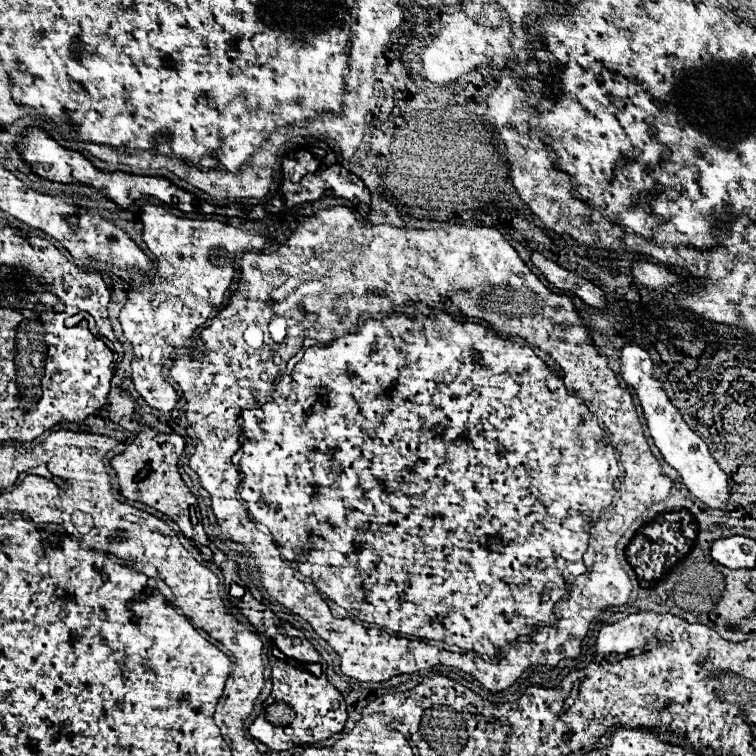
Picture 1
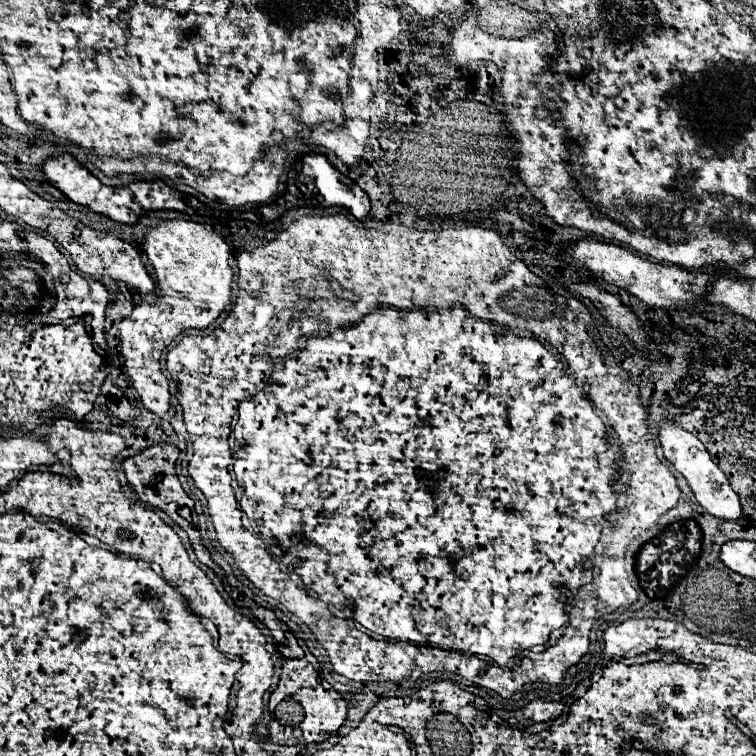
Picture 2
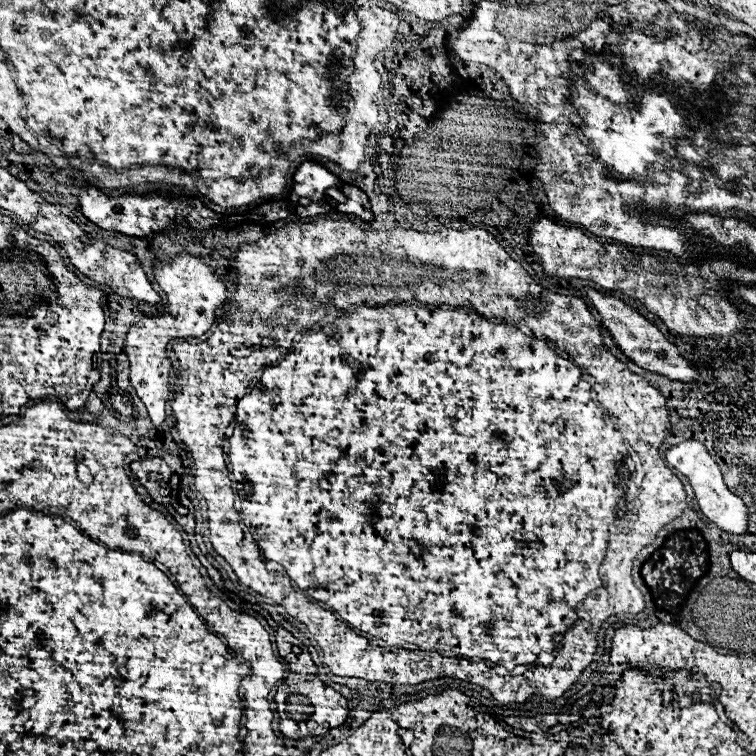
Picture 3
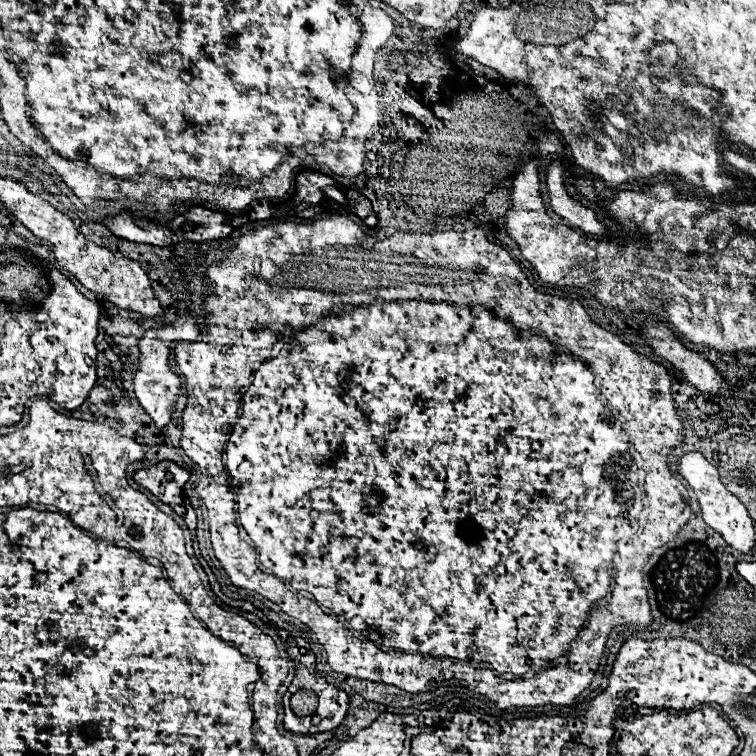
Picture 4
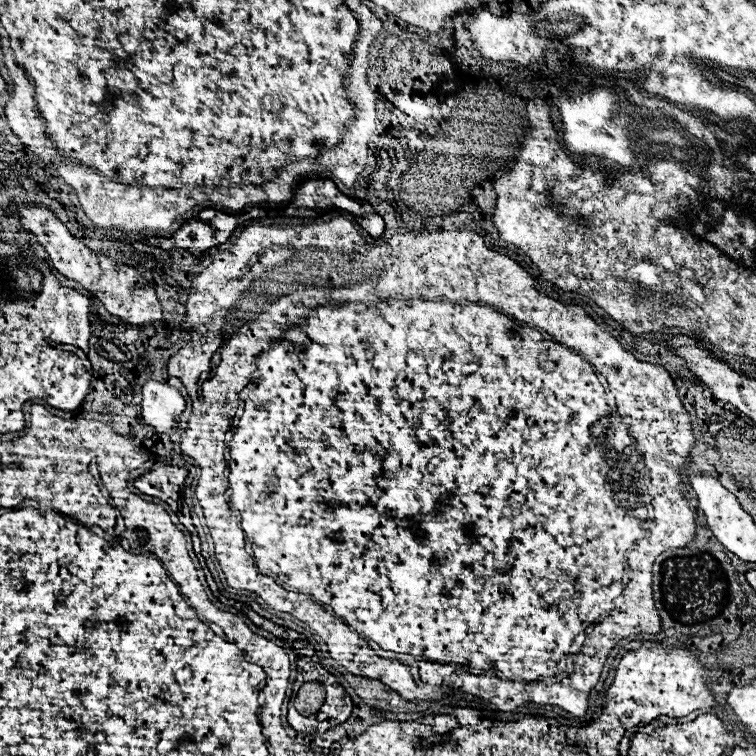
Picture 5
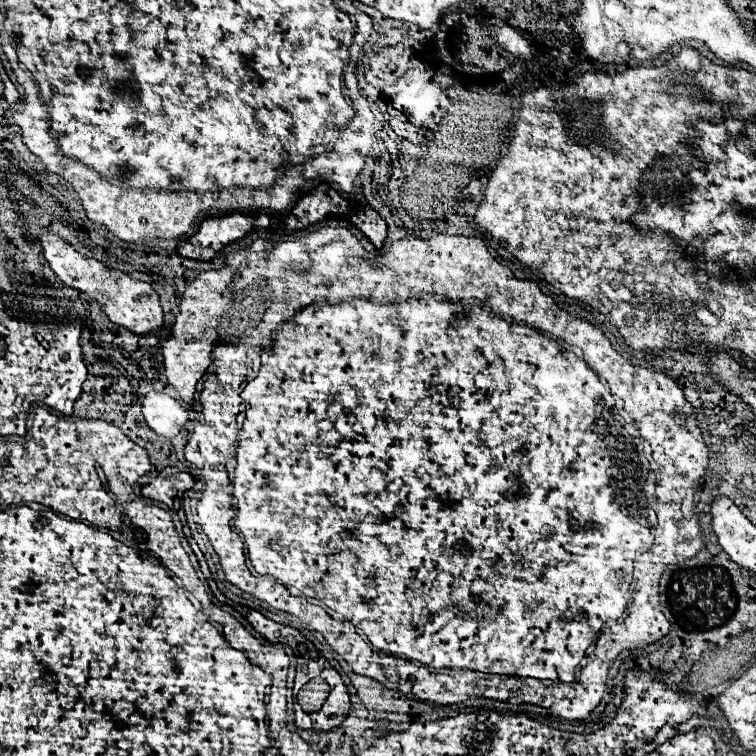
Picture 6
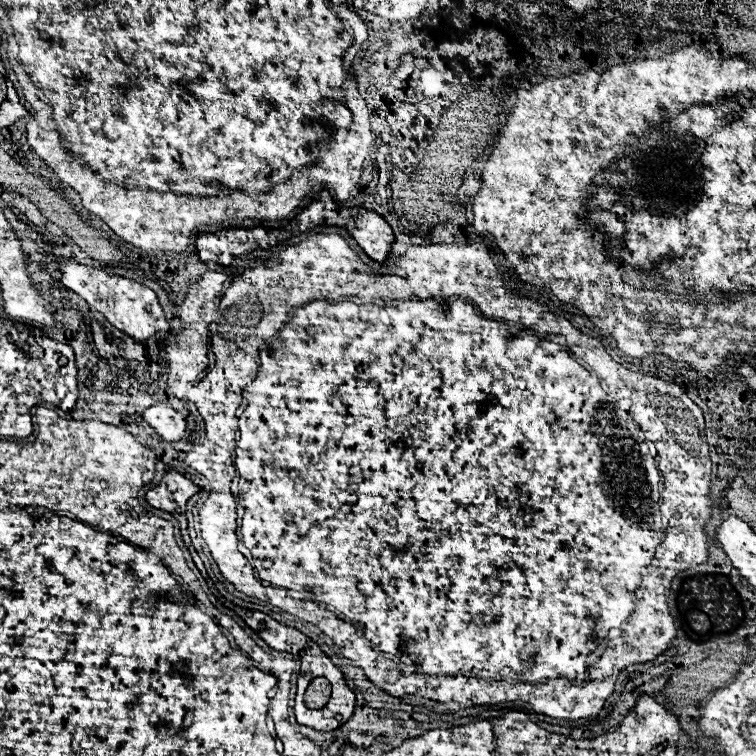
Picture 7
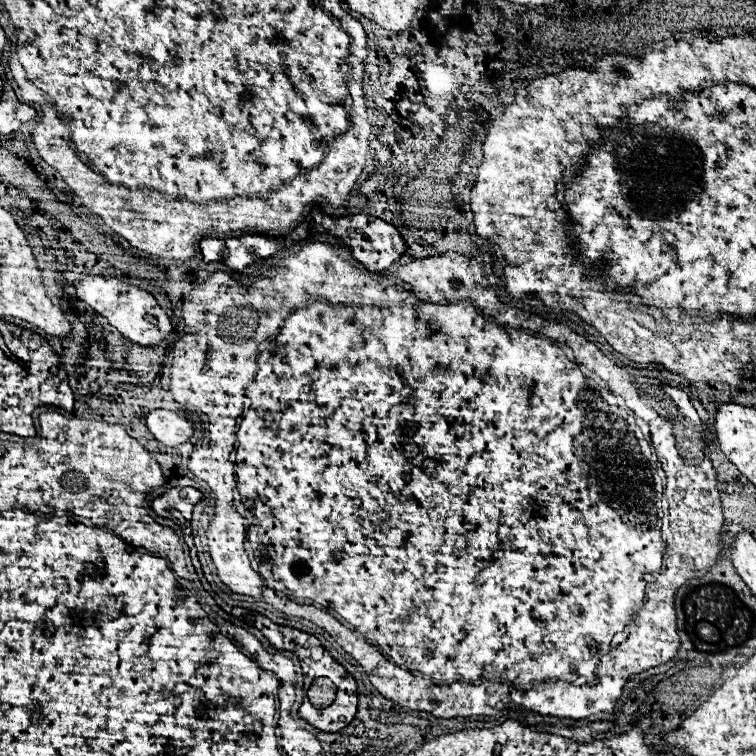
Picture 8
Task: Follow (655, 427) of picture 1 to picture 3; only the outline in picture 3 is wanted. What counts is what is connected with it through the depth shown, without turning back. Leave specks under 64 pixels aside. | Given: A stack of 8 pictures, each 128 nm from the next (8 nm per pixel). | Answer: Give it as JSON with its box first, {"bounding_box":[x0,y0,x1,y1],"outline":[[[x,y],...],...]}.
{"bounding_box":[666,440,748,534],"outline":[[[686,440],[678,446],[672,446],[666,452],[666,462],[670,464],[670,468],[682,472],[690,480],[690,484],[696,492],[696,500],[700,504],[700,510],[710,522],[714,522],[718,528],[722,528],[728,534],[748,534],[748,508],[746,508],[746,504],[726,488],[718,464],[712,460],[712,456],[706,452],[706,448],[700,442]]]}

